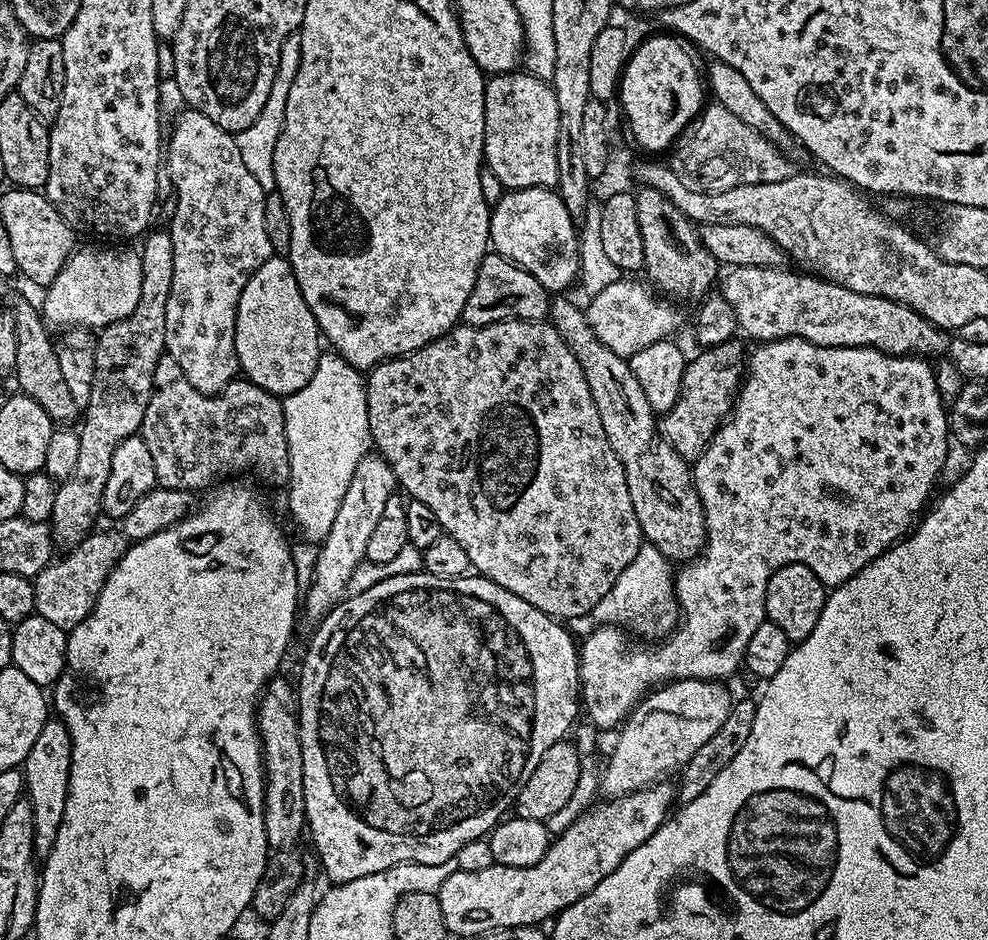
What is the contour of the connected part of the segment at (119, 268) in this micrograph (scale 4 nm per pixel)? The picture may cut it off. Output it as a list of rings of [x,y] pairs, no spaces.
[[[104,246],[108,248],[77,247],[72,256],[54,278],[54,282],[47,285],[42,303],[42,312],[45,317],[51,318],[60,312],[60,300],[64,300],[64,312],[72,320],[85,320],[93,324],[93,329],[99,330],[106,324],[113,324],[130,314],[134,314],[134,306],[138,306],[138,298],[142,295],[142,262],[139,251],[132,246]]]

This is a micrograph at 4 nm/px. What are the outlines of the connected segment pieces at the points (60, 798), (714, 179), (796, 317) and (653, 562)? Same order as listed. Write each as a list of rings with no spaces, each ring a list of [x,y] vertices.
[[[50,718],[42,726],[34,746],[30,746],[30,754],[26,754],[22,765],[26,798],[34,810],[34,846],[37,857],[47,858],[54,846],[54,838],[58,838],[58,826],[62,826],[62,814],[66,814],[66,798],[70,782],[70,762],[72,761],[72,743],[66,726],[58,718]]]
[[[709,103],[700,115],[680,131],[671,149],[670,167],[678,174],[678,182],[690,190],[721,192],[739,184],[782,182],[794,175],[785,153],[758,130],[734,118],[726,106]]]
[[[742,266],[727,269],[722,295],[736,315],[741,333],[753,336],[753,341],[781,340],[787,336],[797,336],[806,342],[831,348],[873,348],[891,356],[919,356],[933,358],[940,356],[948,348],[949,333],[936,328],[926,318],[922,318],[913,308],[887,300],[881,296],[858,294],[840,284],[825,280],[815,274],[787,272],[787,267],[763,268],[762,266]]]
[[[647,542],[641,543],[634,561],[622,570],[614,586],[592,608],[590,616],[599,625],[623,627],[646,640],[662,640],[671,635],[682,617],[676,598],[674,570],[660,548]]]

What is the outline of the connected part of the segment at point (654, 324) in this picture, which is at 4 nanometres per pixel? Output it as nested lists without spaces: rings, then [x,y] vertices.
[[[621,278],[595,293],[593,300],[586,304],[594,334],[598,334],[614,354],[625,358],[638,354],[638,350],[646,350],[646,346],[654,346],[654,342],[669,339],[680,322],[680,312],[671,299],[657,294],[647,283],[635,284],[632,280],[635,279]]]

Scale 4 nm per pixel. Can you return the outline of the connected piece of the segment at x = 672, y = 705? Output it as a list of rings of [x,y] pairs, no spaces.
[[[674,680],[663,686],[657,687],[655,690],[649,692],[648,695],[645,696],[644,699],[641,700],[640,703],[637,704],[636,707],[633,708],[632,711],[628,713],[626,719],[623,721],[622,727],[619,729],[619,732],[621,731],[620,737],[617,738],[616,745],[614,745],[612,748],[612,757],[609,758],[608,765],[606,765],[605,768],[603,766],[602,768],[602,774],[604,770],[604,792],[605,792],[603,795],[608,798],[615,798],[617,796],[624,795],[625,792],[637,792],[638,790],[642,790],[643,788],[648,787],[649,784],[654,784],[663,781],[665,778],[668,778],[668,775],[670,775],[672,771],[673,775],[673,773],[675,773],[677,770],[683,768],[686,762],[690,762],[690,758],[694,758],[694,754],[698,751],[698,749],[700,749],[703,746],[703,744],[705,744],[705,742],[710,742],[710,738],[714,738],[714,733],[718,731],[718,726],[722,726],[722,722],[726,722],[726,714],[730,714],[730,710],[732,709],[734,703],[734,696],[731,696],[731,694],[728,693],[727,690],[723,688],[724,686],[725,685],[723,683],[717,682],[715,680]]]

